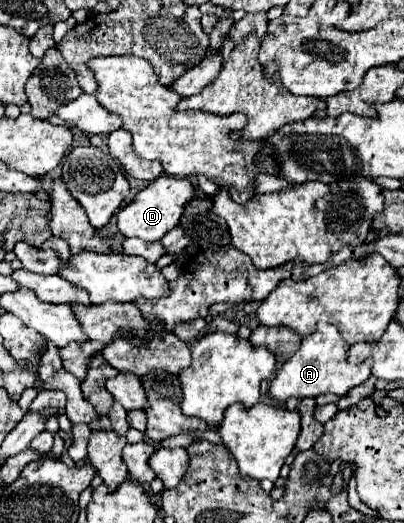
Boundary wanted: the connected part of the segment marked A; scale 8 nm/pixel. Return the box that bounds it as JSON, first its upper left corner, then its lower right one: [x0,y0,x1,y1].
[270,323,372,403]

